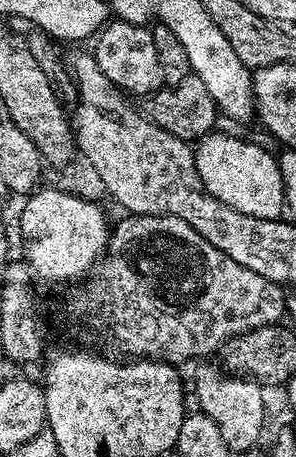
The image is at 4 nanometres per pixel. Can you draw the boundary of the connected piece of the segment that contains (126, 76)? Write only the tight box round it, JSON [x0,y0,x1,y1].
[91,20,165,96]

